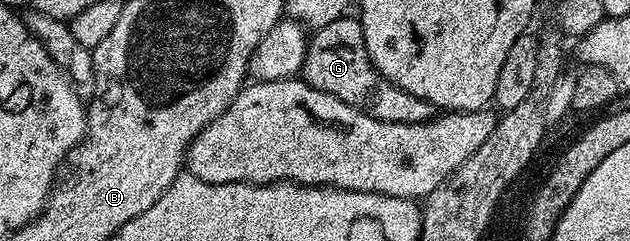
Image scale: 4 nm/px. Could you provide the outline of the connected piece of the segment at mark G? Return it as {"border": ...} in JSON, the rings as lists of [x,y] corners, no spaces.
{"border":[[[348,18],[335,19],[330,25],[311,32],[302,72],[304,82],[322,93],[330,93],[330,97],[338,97],[338,101],[346,101],[346,105],[378,121],[427,123],[434,115],[432,104],[422,101],[422,97],[414,97],[414,93],[406,93],[406,89],[398,89],[398,85],[382,77],[370,61],[359,18]]]}

